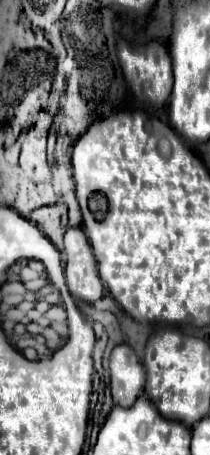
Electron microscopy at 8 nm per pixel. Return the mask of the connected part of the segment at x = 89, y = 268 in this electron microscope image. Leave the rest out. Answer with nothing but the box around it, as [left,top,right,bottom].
[64,227,104,303]

